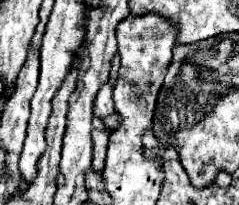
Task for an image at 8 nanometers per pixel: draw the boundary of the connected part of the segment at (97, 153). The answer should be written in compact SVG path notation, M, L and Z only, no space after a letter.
M92 131L92 141L94 141L94 163L92 169L102 171L104 167L104 157L106 157L106 147L108 147L108 133L102 131Z

